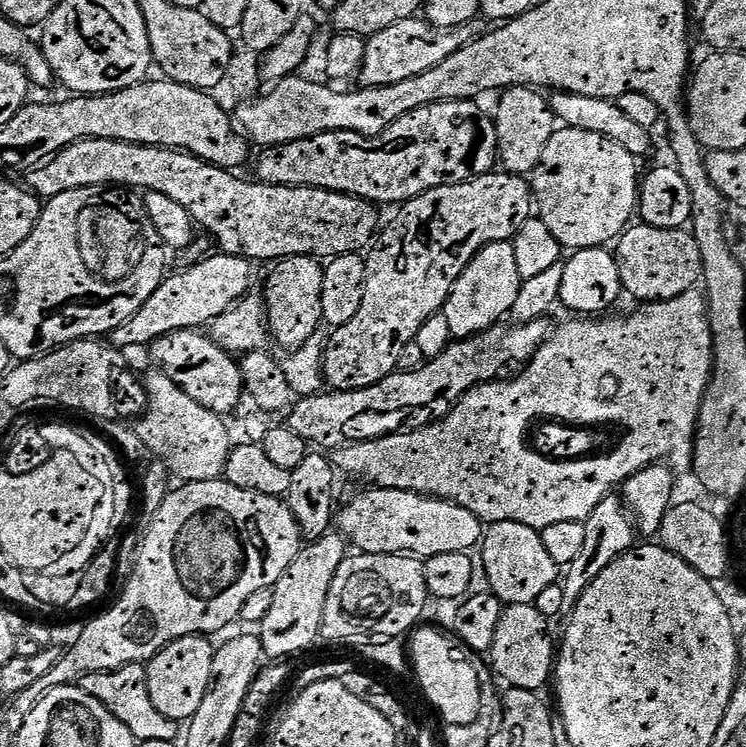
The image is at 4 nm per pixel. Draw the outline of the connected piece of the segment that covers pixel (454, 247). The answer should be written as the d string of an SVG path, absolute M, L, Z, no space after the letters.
M493 170L485 176L476 176L472 180L467 180L461 184L444 184L441 188L430 190L426 194L422 194L418 198L409 200L403 205L402 212L404 217L400 220L400 225L389 234L384 240L384 245L377 250L371 257L367 257L368 276L364 279L364 297L362 298L362 306L358 310L358 314L354 314L354 318L350 318L350 322L346 322L346 326L335 329L331 334L332 341L328 344L328 349L322 352L322 376L325 381L329 380L331 387L338 392L349 392L350 390L358 390L366 386L374 386L378 382L382 382L382 378L386 378L390 373L397 371L401 367L400 359L404 356L404 347L411 345L415 341L418 330L432 316L437 315L443 309L448 295L452 292L454 282L466 270L466 266L480 251L488 244L497 244L503 240L511 241L519 232L520 227L530 219L534 212L534 193L530 187L529 181L523 176L518 176L503 170Z

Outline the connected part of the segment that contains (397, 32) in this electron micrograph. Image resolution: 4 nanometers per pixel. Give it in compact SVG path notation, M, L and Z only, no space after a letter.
M424 18L403 20L381 32L367 37L364 46L364 65L360 67L358 80L361 85L370 88L381 88L387 84L406 82L415 76L434 70L446 58L453 56L459 48L472 43L474 33L471 27L434 28Z

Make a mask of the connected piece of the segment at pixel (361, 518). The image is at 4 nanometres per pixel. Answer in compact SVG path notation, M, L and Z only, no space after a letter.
M377 489L373 496L352 504L340 512L340 532L349 536L357 544L361 553L369 556L390 554L399 556L407 554L417 558L427 558L438 554L454 554L455 552L471 553L472 547L479 545L486 535L485 525L470 510L449 500L438 500L434 496L419 496L415 492L400 492L392 489Z

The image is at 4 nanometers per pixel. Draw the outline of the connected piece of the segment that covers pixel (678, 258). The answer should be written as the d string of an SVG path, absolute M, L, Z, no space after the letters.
M643 222L637 225L637 228L629 227L621 235L614 248L623 291L640 300L636 302L673 300L683 292L693 291L701 283L702 269L700 251L691 231L655 228Z

